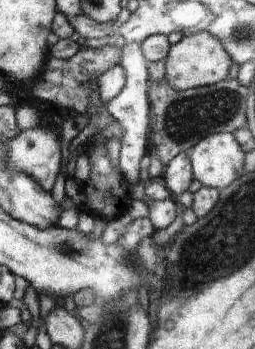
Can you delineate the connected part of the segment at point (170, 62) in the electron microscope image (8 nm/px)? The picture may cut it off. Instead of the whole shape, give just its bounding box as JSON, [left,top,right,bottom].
[164,31,234,90]

